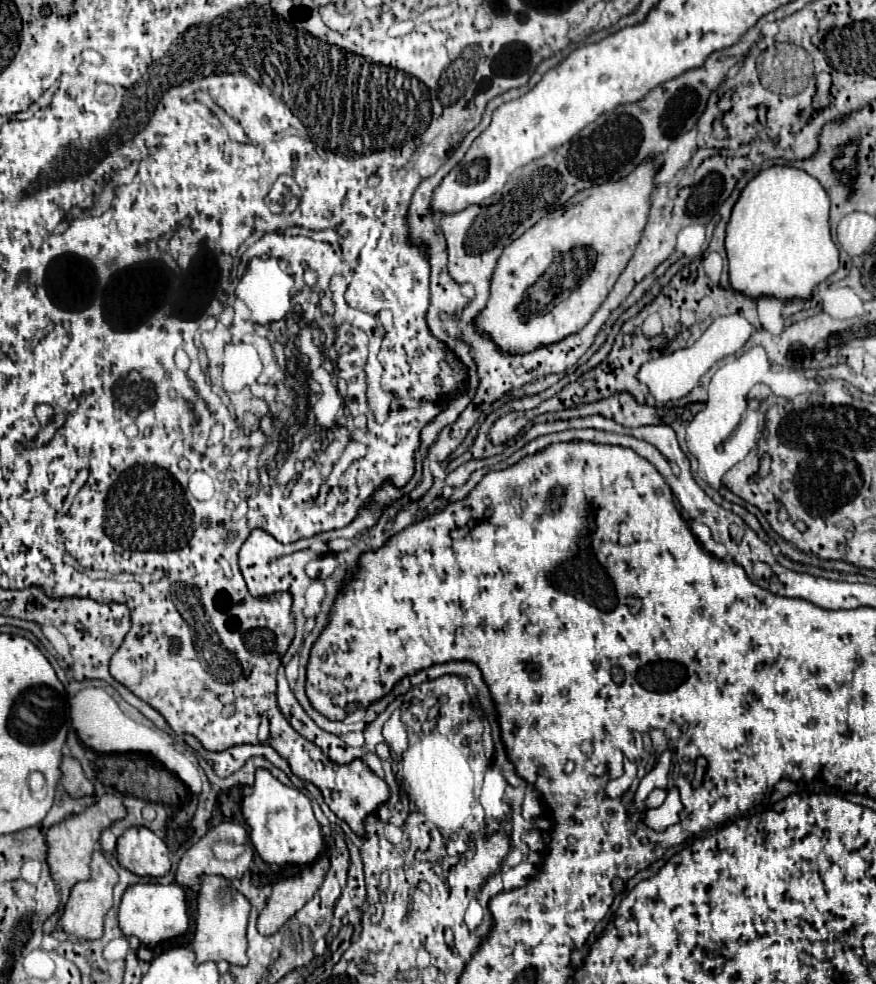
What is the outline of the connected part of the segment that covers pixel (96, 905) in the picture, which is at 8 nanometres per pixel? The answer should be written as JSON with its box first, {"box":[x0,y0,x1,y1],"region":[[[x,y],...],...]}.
{"box":[59,850,117,940],"region":[[[97,850],[91,860],[91,878],[85,882],[77,882],[71,890],[71,896],[65,904],[65,912],[59,920],[61,928],[65,930],[67,936],[77,938],[77,940],[99,940],[105,932],[105,916],[113,906],[113,886],[117,884],[117,872],[109,864],[107,856]]]}

